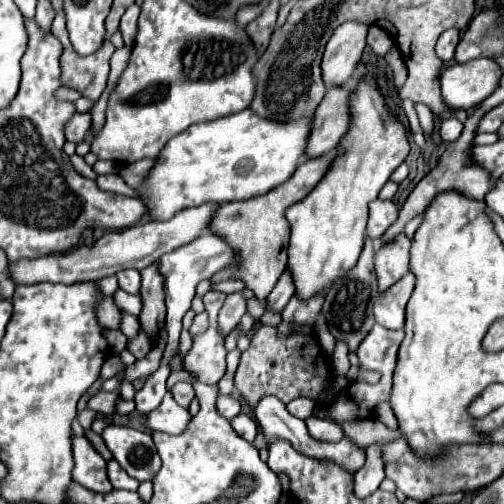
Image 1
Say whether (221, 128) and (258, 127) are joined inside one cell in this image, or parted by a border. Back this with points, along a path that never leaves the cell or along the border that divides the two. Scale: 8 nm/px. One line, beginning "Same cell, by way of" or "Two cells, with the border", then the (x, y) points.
Same cell, by way of (241, 137)

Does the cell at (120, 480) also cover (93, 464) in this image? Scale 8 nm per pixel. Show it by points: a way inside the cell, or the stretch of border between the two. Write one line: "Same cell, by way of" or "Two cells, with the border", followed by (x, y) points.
Two cells, with the border (107, 461), (106, 473), (109, 477), (109, 482), (111, 483), (111, 486), (113, 486), (113, 489)

